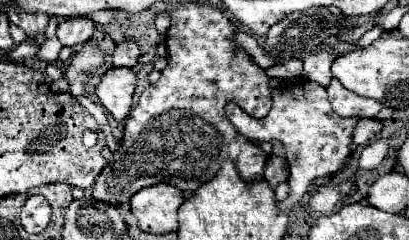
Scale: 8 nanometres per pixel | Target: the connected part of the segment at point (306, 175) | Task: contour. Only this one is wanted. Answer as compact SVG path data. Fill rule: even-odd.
M295 80L297 84L287 84L285 88L273 90L273 108L271 112L257 120L245 114L237 104L229 104L225 108L229 120L233 126L239 128L239 132L252 141L278 140L285 146L287 164L289 164L289 186L291 192L287 200L279 202L281 210L291 210L307 192L311 182L319 176L333 176L339 170L347 166L347 160L351 156L351 144L353 144L353 130L357 124L357 116L353 118L341 118L333 112L327 90L311 80Z

